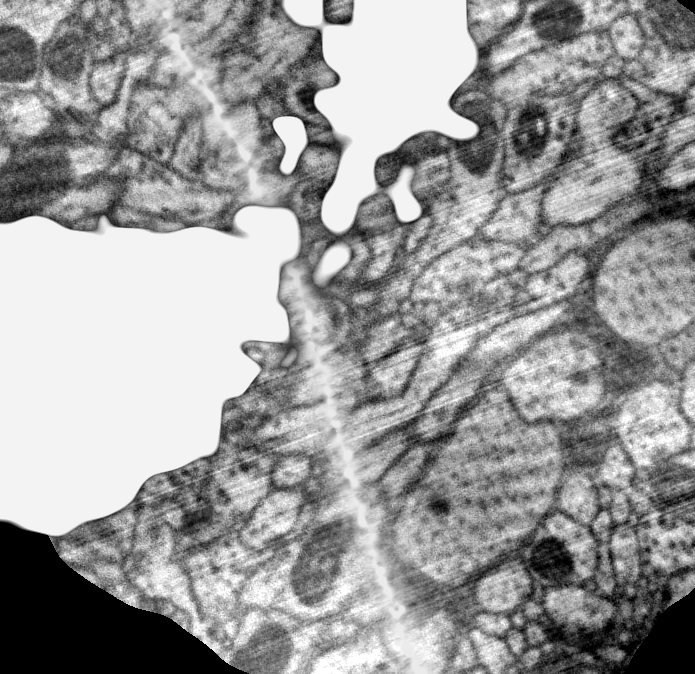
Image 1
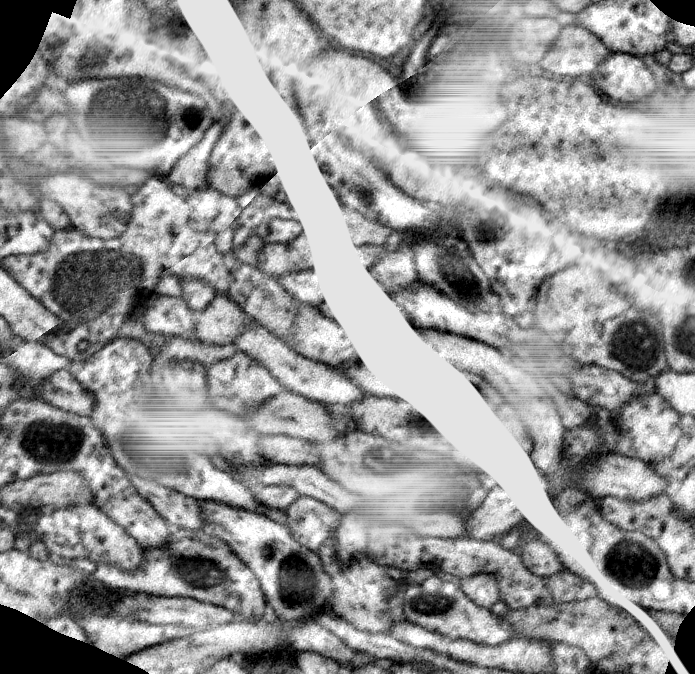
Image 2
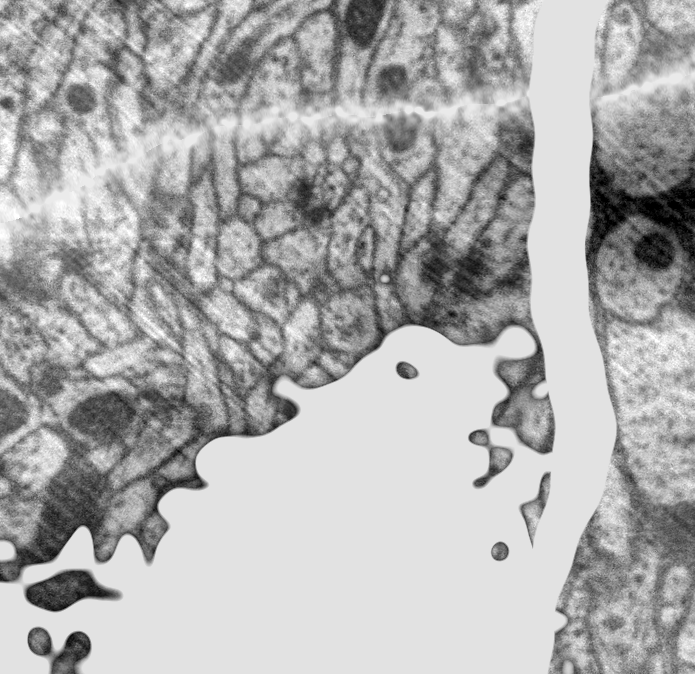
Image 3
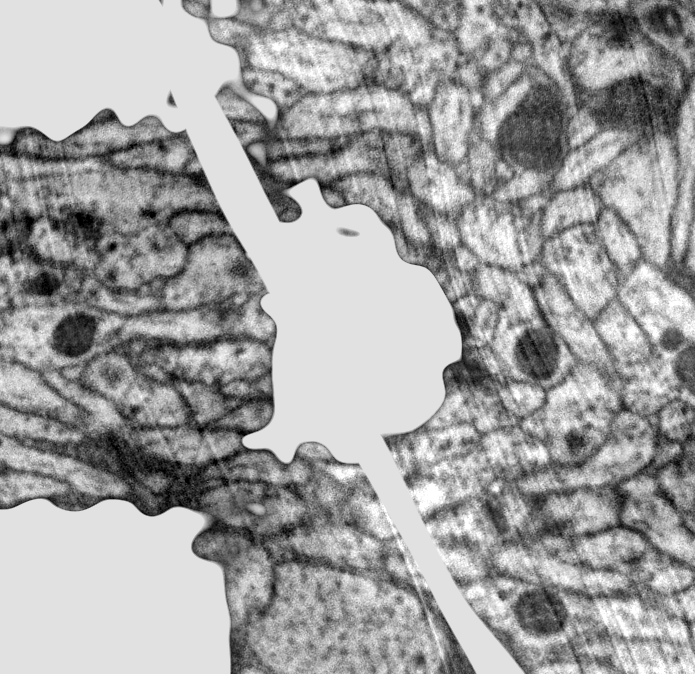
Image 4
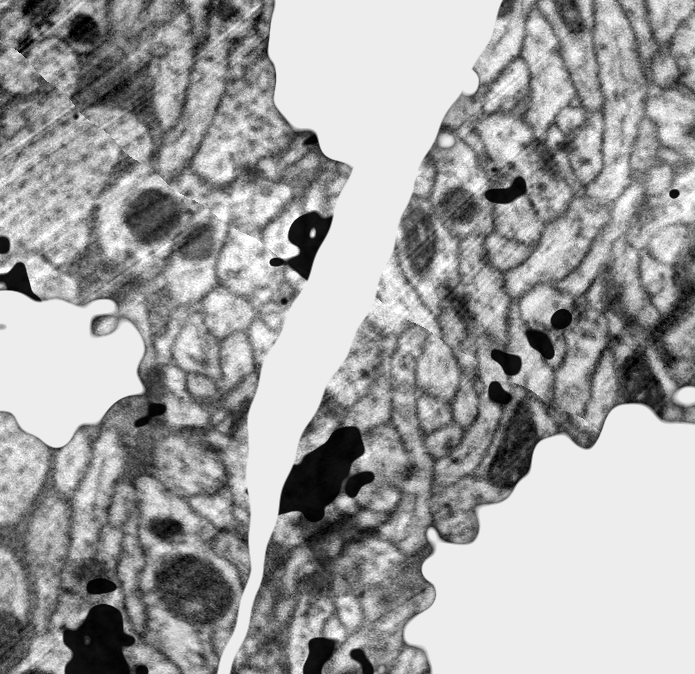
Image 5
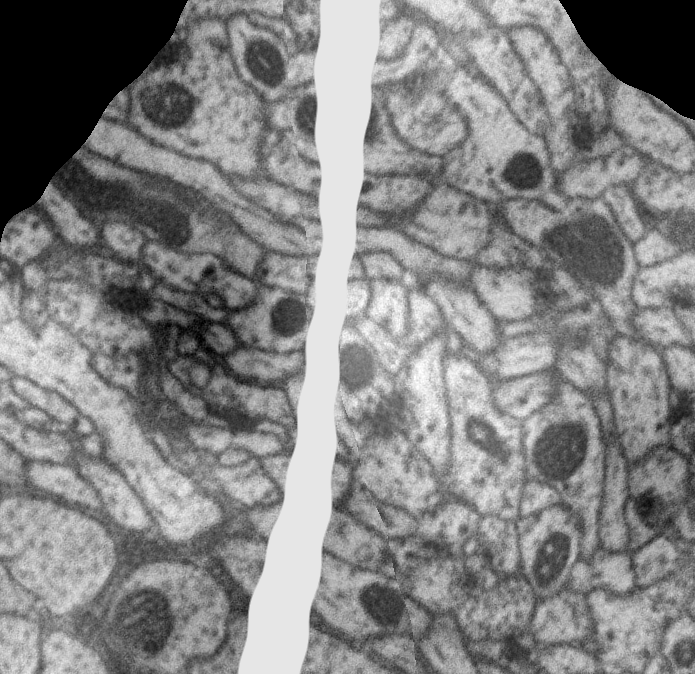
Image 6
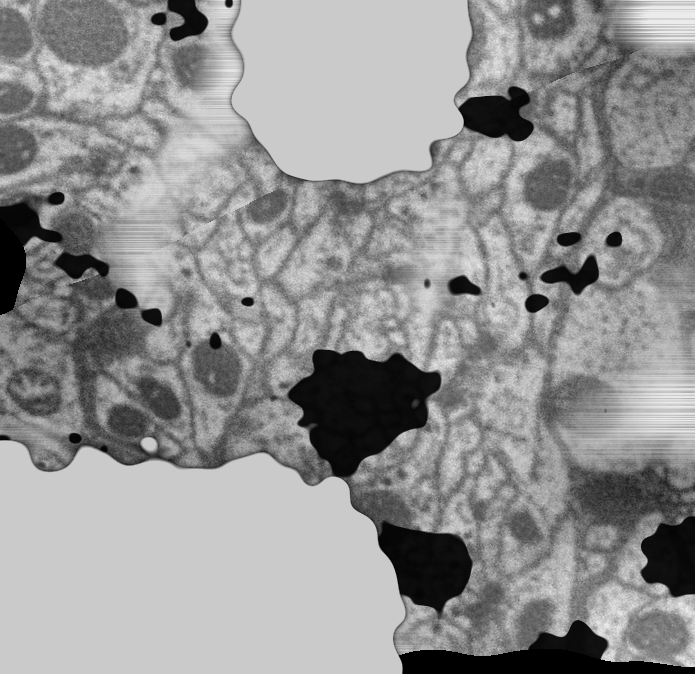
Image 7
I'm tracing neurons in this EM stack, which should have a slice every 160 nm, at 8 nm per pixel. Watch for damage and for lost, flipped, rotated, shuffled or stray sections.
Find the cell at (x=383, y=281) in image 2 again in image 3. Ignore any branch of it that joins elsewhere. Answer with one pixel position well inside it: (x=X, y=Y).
(x=416, y=225)

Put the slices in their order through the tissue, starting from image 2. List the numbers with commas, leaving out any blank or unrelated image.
2, 5, 6, 4, 3, 1, 7

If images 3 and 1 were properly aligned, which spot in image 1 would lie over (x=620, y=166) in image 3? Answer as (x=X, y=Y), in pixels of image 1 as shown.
(x=613, y=292)

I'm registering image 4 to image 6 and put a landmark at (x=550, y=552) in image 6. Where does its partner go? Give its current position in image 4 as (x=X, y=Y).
(x=573, y=448)

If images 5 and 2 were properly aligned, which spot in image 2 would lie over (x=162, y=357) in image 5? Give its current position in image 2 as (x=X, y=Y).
(x=345, y=187)

